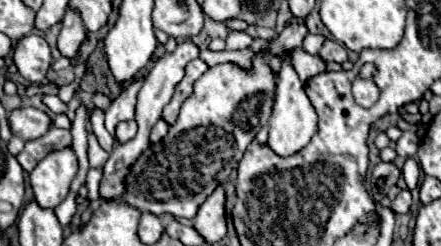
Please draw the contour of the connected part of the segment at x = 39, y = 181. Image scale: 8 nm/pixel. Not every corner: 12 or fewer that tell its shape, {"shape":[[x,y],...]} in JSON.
{"shape":[[71,146],[49,152],[31,172],[41,208],[69,194],[77,156]]}

